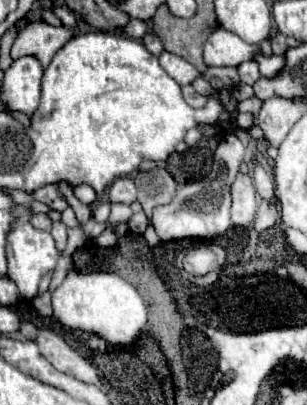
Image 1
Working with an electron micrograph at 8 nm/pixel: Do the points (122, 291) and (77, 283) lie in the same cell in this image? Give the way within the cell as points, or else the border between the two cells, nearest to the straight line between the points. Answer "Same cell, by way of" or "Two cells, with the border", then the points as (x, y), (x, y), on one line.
Same cell, by way of (100, 291)

